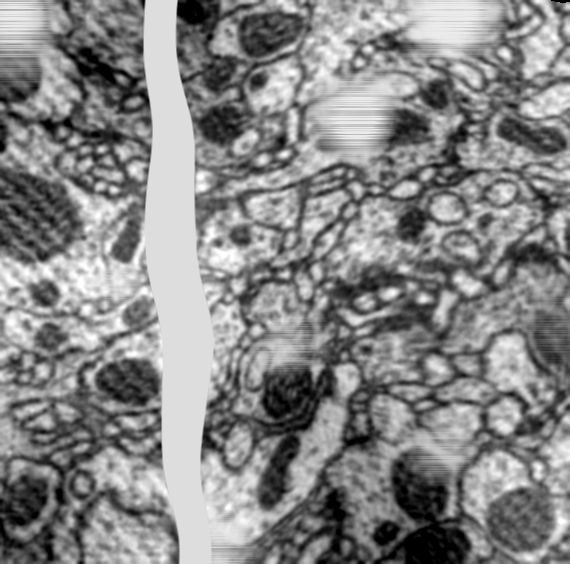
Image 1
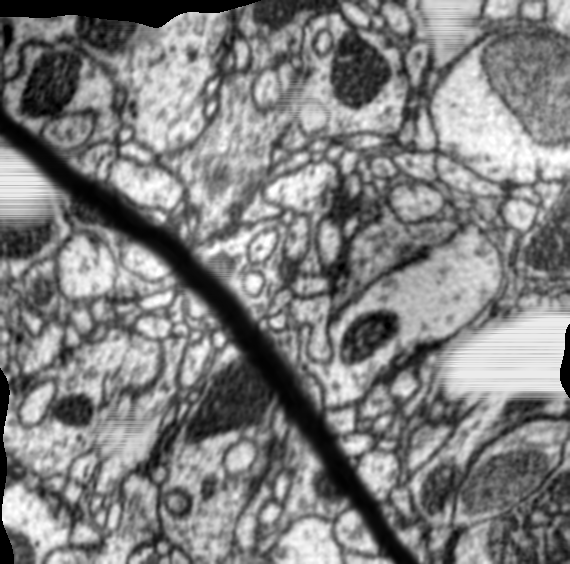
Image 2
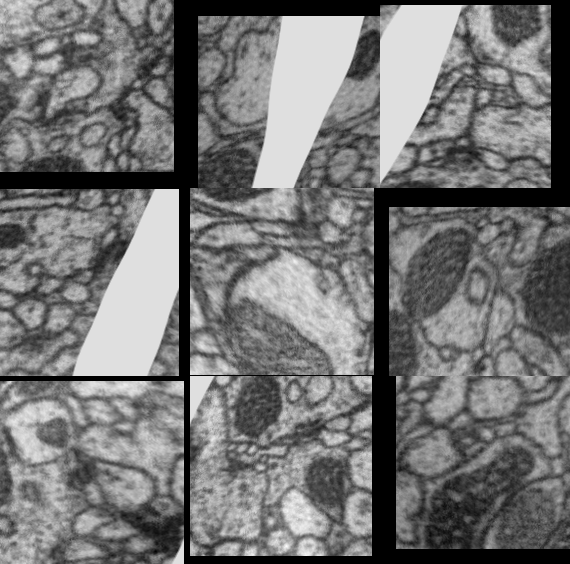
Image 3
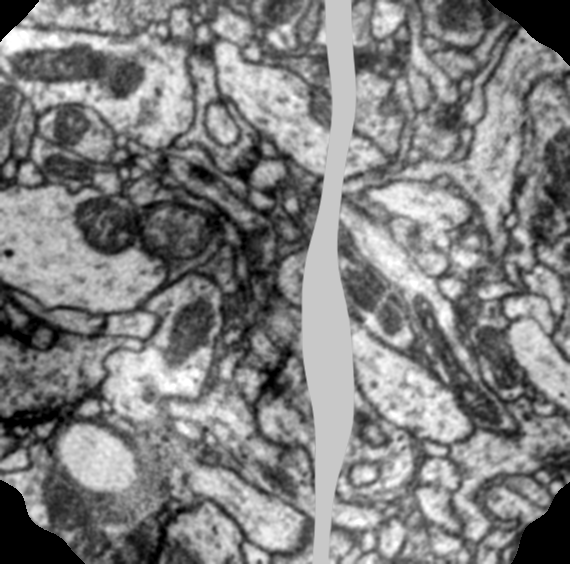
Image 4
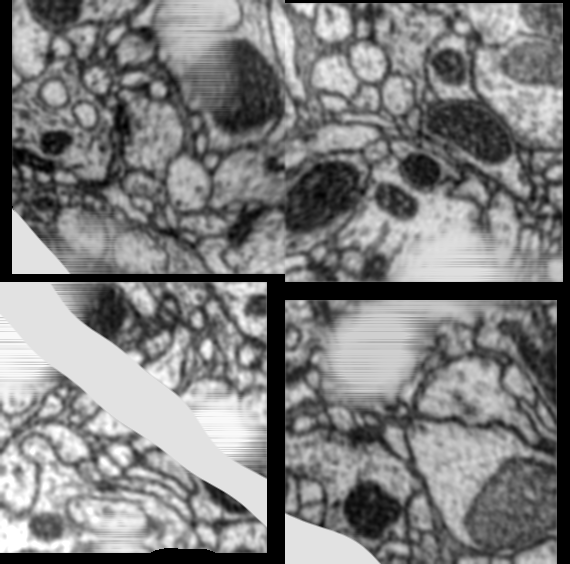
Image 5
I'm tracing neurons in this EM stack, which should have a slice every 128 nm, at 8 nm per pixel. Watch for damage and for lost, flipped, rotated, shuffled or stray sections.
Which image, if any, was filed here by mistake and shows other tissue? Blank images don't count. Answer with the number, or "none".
4

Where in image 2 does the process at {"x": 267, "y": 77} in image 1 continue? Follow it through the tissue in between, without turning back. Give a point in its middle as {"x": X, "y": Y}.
{"x": 86, "y": 270}

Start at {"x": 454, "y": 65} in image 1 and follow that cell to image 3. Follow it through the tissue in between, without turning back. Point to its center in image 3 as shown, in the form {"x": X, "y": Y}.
{"x": 454, "y": 117}

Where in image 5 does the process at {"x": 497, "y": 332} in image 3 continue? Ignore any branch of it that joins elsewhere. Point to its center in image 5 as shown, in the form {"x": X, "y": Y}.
{"x": 54, "y": 405}

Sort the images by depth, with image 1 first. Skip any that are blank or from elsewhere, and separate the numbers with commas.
1, 3, 2, 5

